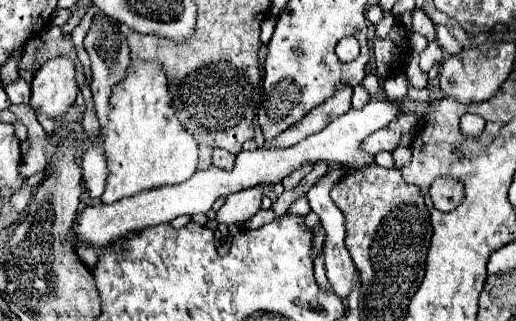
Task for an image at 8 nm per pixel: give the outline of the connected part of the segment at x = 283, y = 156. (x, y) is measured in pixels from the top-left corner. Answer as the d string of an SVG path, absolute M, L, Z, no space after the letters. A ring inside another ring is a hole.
M371 99L361 109L349 109L345 115L333 119L325 129L321 129L315 135L309 135L307 139L299 141L297 145L289 149L253 149L253 151L241 151L237 155L235 167L231 171L219 169L219 167L207 167L203 171L195 171L187 181L175 183L171 187L157 187L155 191L143 191L139 195L133 195L131 199L121 199L113 205L101 205L101 207L87 207L83 213L77 215L77 221L73 225L73 245L87 243L91 247L101 247L107 243L113 243L121 237L127 237L129 233L141 231L145 227L155 227L161 223L171 223L179 215L195 215L195 213L207 213L213 203L219 197L225 197L229 193L237 193L247 187L255 187L261 183L281 183L283 177L287 177L291 171L303 167L303 163L317 163L317 161L329 161L329 163L341 163L345 167L363 167L373 163L371 155L363 155L359 151L359 143L367 139L367 135L387 127L391 121L395 121L401 113L401 103L389 101L389 99Z

